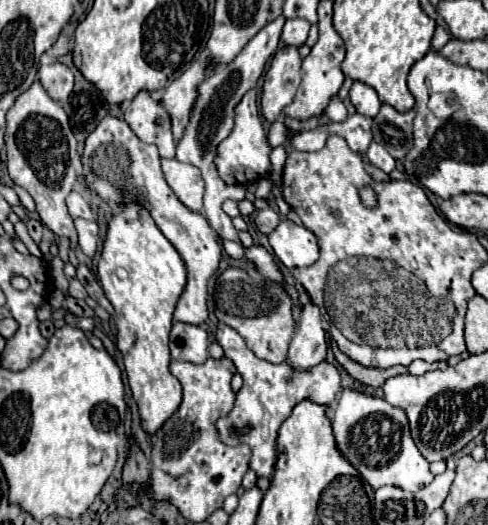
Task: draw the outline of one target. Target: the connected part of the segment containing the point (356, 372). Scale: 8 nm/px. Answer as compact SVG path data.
M331 341L331 349L333 349L333 353L335 353L335 359L345 367L345 371L347 371L353 379L357 379L357 381L361 381L361 383L365 383L365 385L371 385L371 387L381 387L389 377L409 373L407 367L403 367L403 365L395 365L395 367L389 367L389 369L363 367L363 365L359 365L359 363L351 361L345 353L341 353L335 341Z

